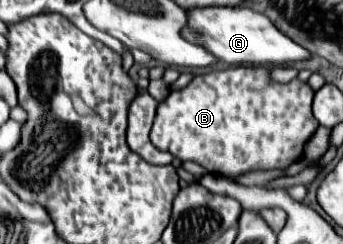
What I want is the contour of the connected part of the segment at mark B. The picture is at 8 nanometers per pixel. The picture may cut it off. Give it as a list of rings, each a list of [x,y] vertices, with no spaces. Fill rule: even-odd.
[[[235,66],[195,76],[185,88],[173,90],[157,108],[151,128],[151,142],[157,150],[169,152],[179,160],[191,160],[211,174],[235,178],[253,170],[287,170],[303,158],[305,144],[319,122],[311,112],[313,88],[307,82],[291,80],[287,84],[271,80],[269,66]]]

